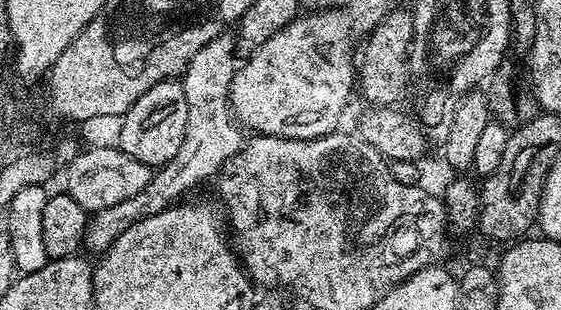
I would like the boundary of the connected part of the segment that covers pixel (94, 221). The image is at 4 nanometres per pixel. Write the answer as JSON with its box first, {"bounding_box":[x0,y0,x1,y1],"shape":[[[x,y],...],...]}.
{"bounding_box":[83,33,243,252],"shape":[[[222,33],[216,35],[207,45],[203,45],[203,49],[199,49],[199,53],[189,59],[189,65],[179,79],[187,101],[186,135],[179,151],[175,157],[154,170],[144,193],[127,197],[127,201],[119,201],[119,205],[92,212],[85,227],[83,247],[86,252],[108,251],[109,246],[130,225],[174,206],[184,196],[181,195],[184,191],[191,190],[200,179],[205,179],[208,175],[209,178],[216,176],[223,164],[239,151],[243,142],[242,128],[235,122],[233,109],[229,106],[229,87],[233,84],[235,74],[233,51],[235,52],[234,36]]]}

